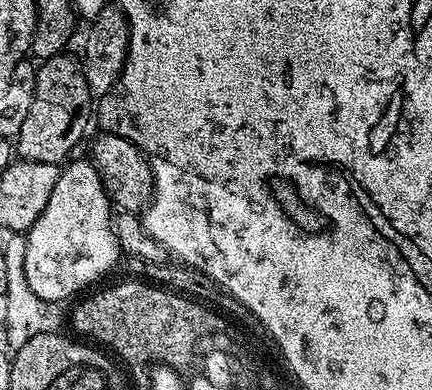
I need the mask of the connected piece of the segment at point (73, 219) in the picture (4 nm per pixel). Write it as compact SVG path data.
M89 160L72 162L70 161L60 171L58 182L54 186L54 191L51 192L46 210L24 235L27 284L31 288L31 292L35 292L35 296L54 304L65 302L72 294L80 295L82 292L88 291L94 284L100 283L100 278L120 258L123 258L123 251L115 229L115 206L105 190L100 170Z

